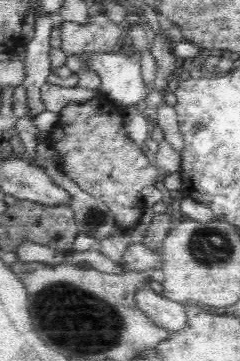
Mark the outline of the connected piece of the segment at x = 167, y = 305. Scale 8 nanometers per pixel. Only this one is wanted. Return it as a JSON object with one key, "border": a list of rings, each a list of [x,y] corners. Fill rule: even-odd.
{"border":[[[151,288],[137,290],[134,295],[137,307],[157,326],[176,332],[187,325],[183,303],[156,293]]]}

